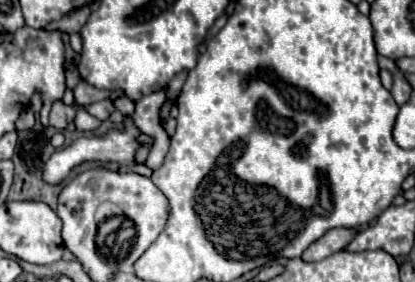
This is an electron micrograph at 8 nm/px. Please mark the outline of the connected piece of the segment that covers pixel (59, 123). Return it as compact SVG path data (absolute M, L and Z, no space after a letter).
M55 100L55 104L51 106L51 112L49 112L49 124L57 130L63 130L69 122L73 122L75 118L75 110L67 104L63 104L61 100Z

